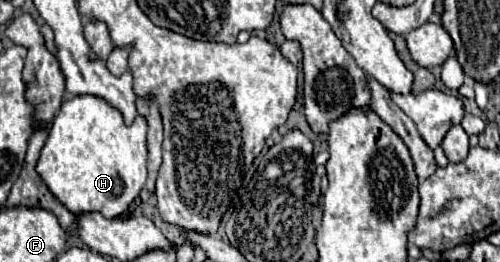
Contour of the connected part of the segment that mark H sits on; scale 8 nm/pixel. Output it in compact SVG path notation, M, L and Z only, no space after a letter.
M72 97L62 103L60 111L56 113L48 129L48 139L40 151L36 171L48 185L52 195L74 215L98 211L104 217L114 219L128 209L128 205L138 197L146 183L146 129L146 119L140 115L136 117L134 125L126 127L122 113L100 97Z

